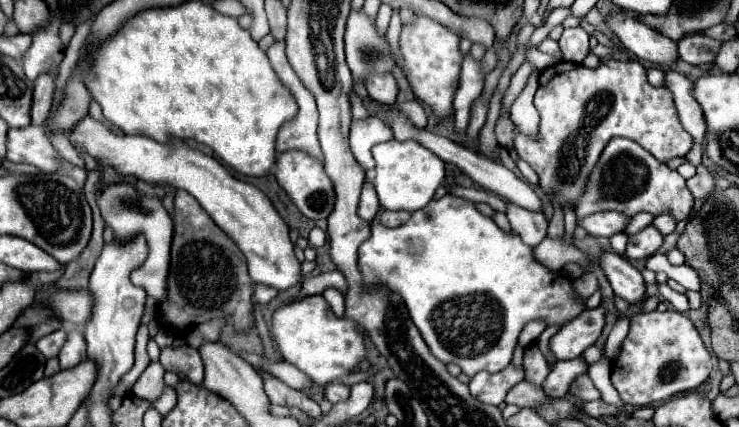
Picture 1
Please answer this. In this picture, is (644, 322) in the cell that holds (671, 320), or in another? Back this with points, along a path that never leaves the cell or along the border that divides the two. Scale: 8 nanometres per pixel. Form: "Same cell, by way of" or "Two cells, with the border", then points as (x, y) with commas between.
Same cell, by way of (659, 328)

